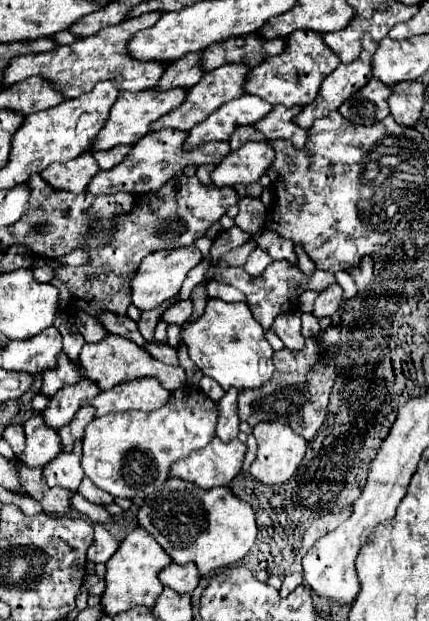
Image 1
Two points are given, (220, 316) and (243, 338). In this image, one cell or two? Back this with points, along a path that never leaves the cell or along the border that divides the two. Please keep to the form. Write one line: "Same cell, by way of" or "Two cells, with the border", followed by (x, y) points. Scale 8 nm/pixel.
Same cell, by way of (238, 326)

